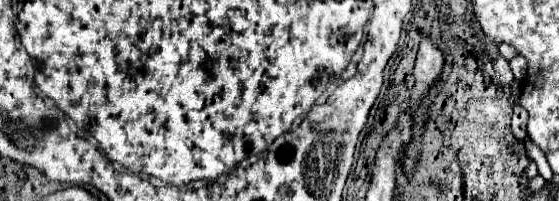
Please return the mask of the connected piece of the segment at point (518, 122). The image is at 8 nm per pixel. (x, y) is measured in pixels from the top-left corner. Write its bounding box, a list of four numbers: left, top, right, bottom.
[512,106,528,144]

